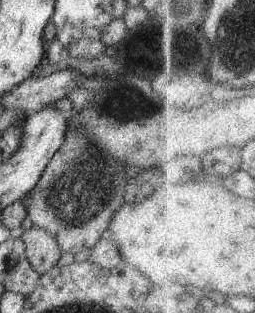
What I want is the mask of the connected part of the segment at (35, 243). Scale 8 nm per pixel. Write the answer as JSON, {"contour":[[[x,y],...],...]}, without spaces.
{"contour":[[[35,226],[25,231],[20,239],[24,242],[31,268],[40,275],[51,270],[63,254],[56,238],[50,232]]]}

